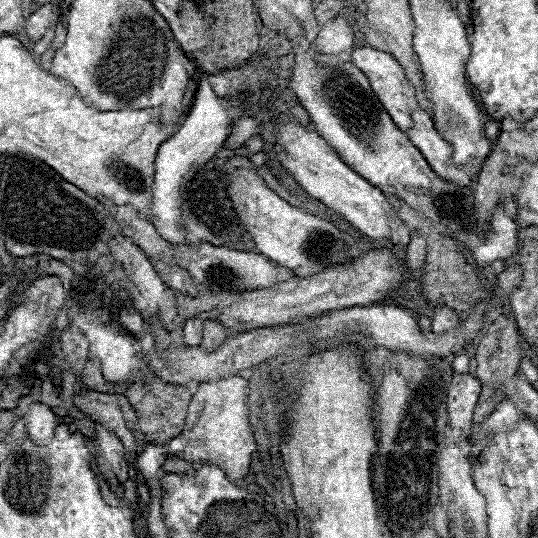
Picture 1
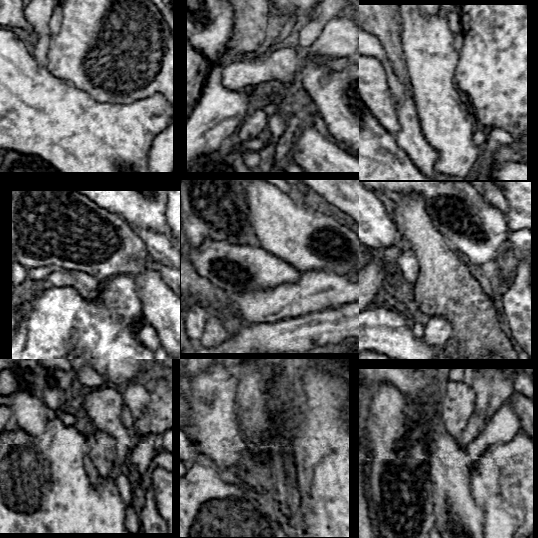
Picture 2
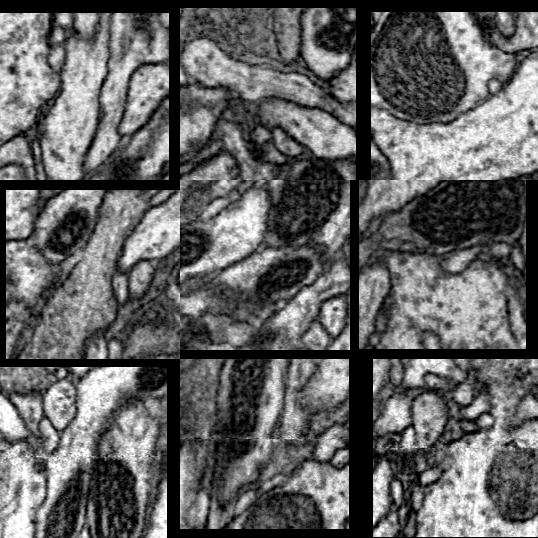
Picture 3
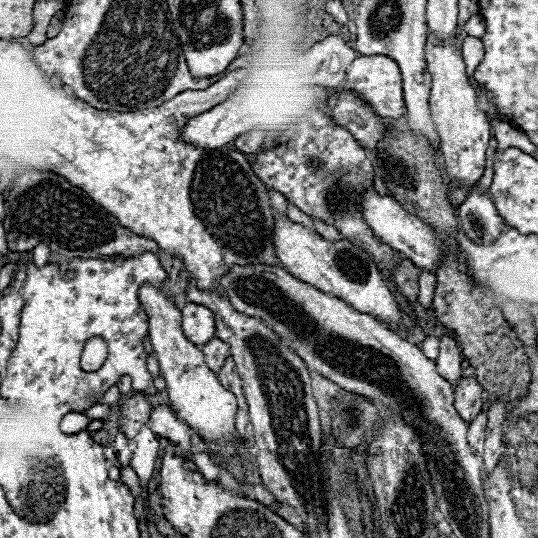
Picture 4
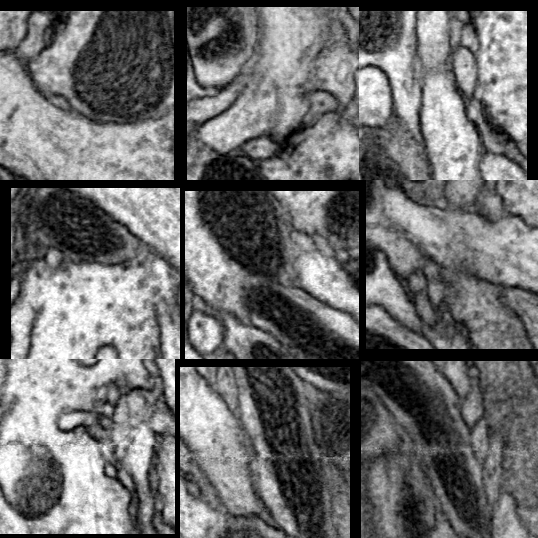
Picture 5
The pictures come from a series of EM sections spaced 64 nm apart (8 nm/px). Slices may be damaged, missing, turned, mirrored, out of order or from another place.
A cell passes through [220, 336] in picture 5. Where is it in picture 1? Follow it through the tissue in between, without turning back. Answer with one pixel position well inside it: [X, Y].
[192, 332]

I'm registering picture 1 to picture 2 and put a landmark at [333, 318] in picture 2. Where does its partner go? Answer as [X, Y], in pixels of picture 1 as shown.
[332, 324]

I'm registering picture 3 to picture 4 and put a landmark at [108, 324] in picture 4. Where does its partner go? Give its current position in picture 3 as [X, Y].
[416, 314]

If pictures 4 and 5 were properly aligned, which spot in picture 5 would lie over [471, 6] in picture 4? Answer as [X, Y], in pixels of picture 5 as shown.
[460, 16]

